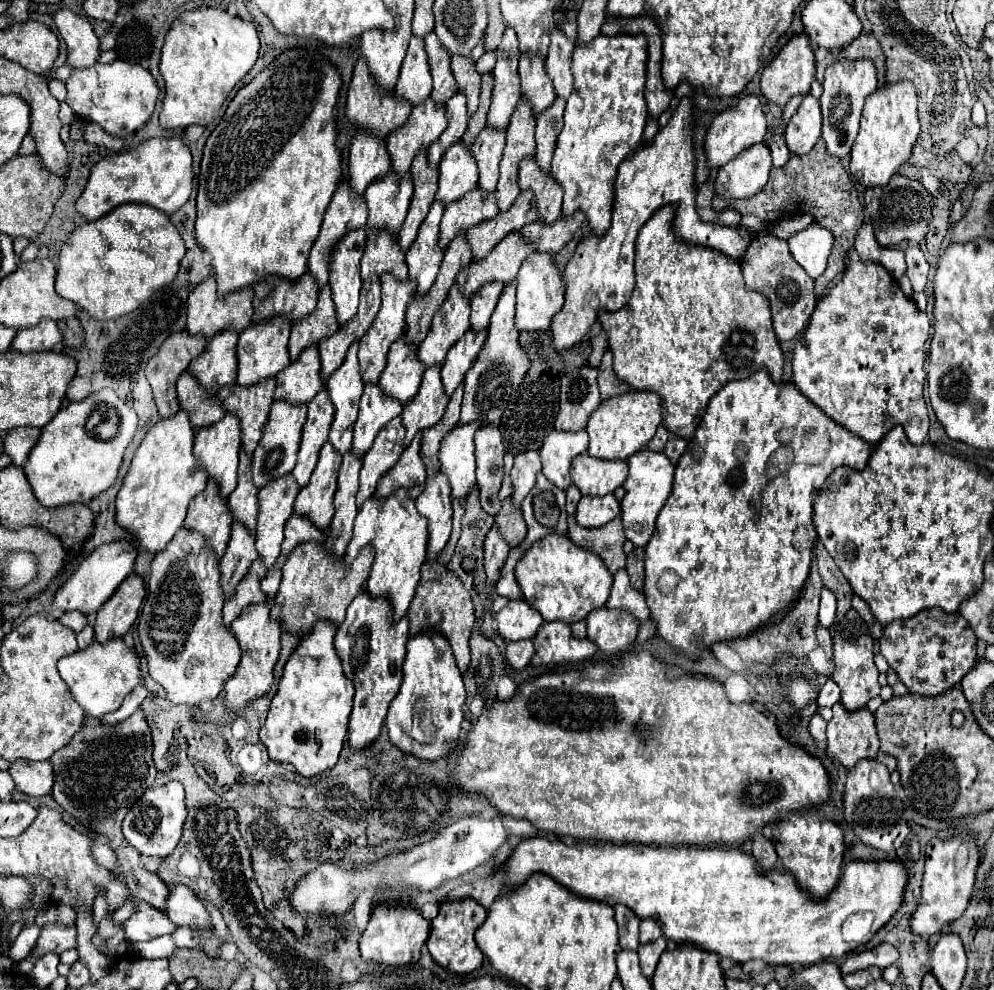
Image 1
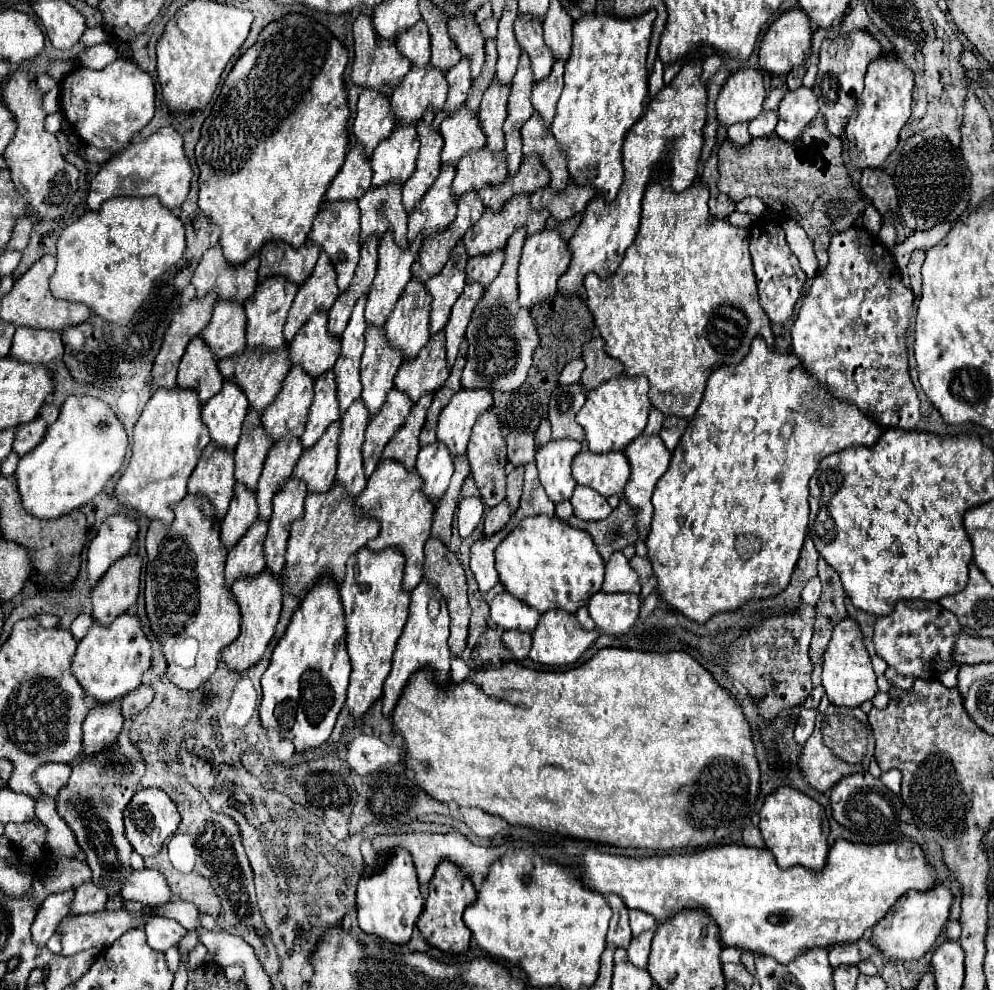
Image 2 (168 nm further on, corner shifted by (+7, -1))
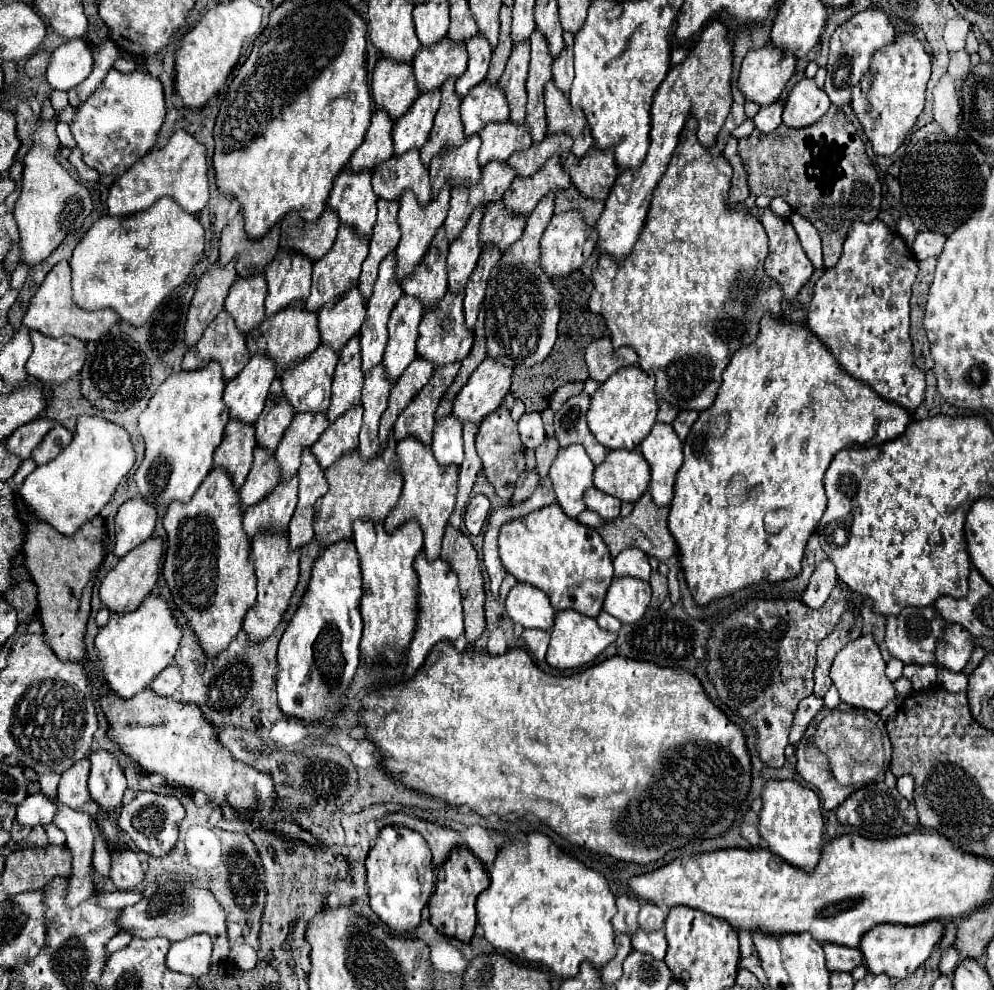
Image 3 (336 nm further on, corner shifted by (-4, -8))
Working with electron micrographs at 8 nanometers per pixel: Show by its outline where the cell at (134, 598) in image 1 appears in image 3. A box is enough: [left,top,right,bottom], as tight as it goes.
[99,537,161,613]

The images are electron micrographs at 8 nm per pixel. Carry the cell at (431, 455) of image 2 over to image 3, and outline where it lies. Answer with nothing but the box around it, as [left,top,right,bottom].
[433,415,463,467]

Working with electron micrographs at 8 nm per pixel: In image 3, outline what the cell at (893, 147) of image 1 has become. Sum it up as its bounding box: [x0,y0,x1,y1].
[851,35,931,157]

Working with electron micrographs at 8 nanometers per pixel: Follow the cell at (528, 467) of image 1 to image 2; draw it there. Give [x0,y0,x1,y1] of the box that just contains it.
[506,432,536,466]

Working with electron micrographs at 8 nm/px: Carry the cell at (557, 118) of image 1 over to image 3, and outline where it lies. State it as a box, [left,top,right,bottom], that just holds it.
[553,33,573,95]

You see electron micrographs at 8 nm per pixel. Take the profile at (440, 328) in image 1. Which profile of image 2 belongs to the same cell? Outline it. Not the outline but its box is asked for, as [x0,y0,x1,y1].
[426,240,466,334]

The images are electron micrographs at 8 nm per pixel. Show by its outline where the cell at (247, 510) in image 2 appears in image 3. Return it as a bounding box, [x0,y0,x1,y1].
[239,451,277,513]

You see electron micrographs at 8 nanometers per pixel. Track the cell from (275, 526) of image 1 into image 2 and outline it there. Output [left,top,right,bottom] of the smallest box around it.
[256,440,302,520]

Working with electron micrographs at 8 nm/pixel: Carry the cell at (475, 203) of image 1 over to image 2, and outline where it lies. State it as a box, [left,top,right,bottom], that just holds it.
[454,146,506,196]

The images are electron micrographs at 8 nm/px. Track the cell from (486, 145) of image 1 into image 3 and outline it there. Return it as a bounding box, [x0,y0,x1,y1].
[499,43,529,125]

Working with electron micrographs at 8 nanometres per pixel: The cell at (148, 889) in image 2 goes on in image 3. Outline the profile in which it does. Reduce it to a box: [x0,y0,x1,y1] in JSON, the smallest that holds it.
[111,849,143,891]

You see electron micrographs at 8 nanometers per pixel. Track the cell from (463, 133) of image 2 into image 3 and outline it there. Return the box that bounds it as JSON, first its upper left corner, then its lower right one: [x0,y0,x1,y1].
[461,81,509,137]

